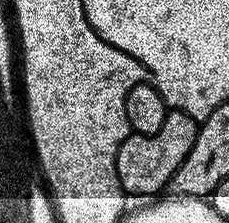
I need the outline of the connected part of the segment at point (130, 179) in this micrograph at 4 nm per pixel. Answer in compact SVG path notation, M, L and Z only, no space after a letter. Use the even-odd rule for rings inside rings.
M170 111L167 112L164 123L160 126L160 131L156 131L156 135L140 135L131 132L130 136L124 139L116 155L116 171L122 188L127 194L161 194L169 186L172 175L176 175L180 163L188 159L188 151L192 151L196 143L198 126L199 122L194 121L188 115Z

